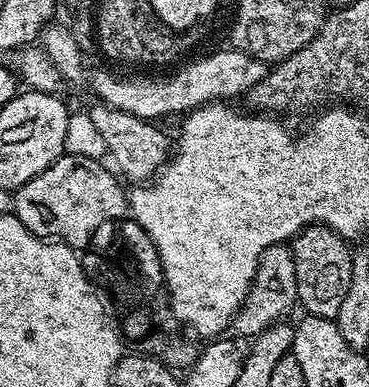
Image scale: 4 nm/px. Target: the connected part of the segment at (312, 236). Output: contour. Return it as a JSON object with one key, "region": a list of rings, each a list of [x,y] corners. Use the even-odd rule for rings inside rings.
{"region":[[[316,225],[302,230],[289,247],[295,260],[298,305],[304,307],[308,315],[336,319],[351,284],[353,255],[350,245],[333,230]]]}

